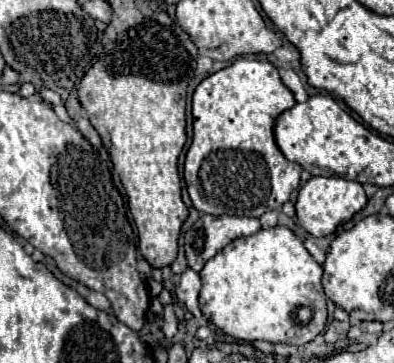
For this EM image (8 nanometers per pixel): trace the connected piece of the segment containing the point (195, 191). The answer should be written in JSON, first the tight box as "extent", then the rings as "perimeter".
{"extent":[184,59,302,217],"perimeter":[[[236,59],[232,65],[200,81],[192,97],[194,135],[184,161],[184,181],[194,209],[210,215],[262,217],[266,211],[280,209],[300,187],[302,167],[288,161],[274,141],[276,117],[294,105],[292,91],[282,83],[272,63],[256,59]]]}

